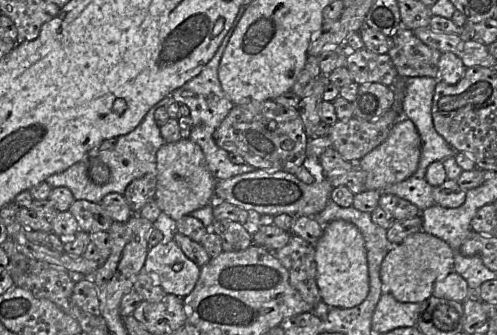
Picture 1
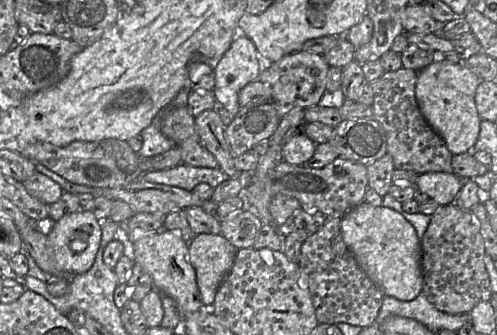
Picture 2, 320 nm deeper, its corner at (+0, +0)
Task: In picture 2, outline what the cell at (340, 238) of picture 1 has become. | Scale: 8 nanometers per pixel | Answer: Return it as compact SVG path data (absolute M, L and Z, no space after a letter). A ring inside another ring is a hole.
M362 202L341 218L341 235L359 267L385 296L411 301L422 293L421 238L400 213Z

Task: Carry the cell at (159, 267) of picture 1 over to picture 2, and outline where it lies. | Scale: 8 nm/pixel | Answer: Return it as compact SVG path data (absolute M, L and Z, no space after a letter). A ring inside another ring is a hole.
M198 234L188 243L189 260L196 272L200 300L212 306L238 249L221 234Z

